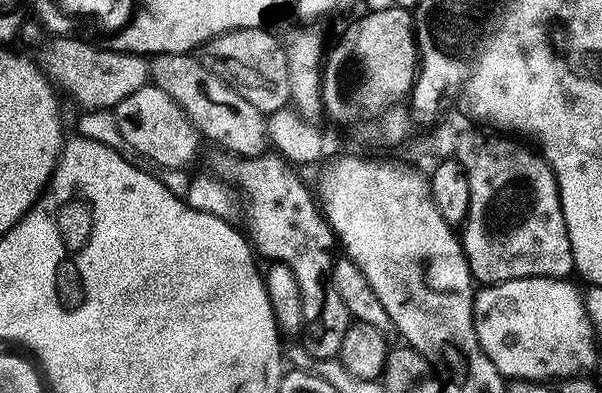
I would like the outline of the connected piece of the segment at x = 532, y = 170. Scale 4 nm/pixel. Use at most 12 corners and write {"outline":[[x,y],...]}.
{"outline":[[467,130],[462,245],[480,284],[568,278],[548,161]]}

